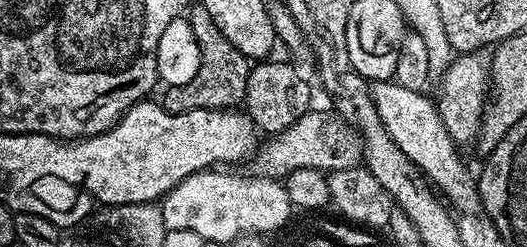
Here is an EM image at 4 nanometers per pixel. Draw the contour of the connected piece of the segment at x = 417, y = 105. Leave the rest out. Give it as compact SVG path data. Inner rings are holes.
M393 79L373 82L370 85L370 94L376 107L376 115L380 115L380 123L384 123L396 147L400 147L400 151L408 155L410 162L437 186L441 196L455 210L458 208L462 213L479 212L480 202L475 174L470 174L469 167L462 162L462 157L458 154L460 146L452 139L448 127L444 127L437 104L431 98L429 101L426 93L408 91L408 87L400 87Z

